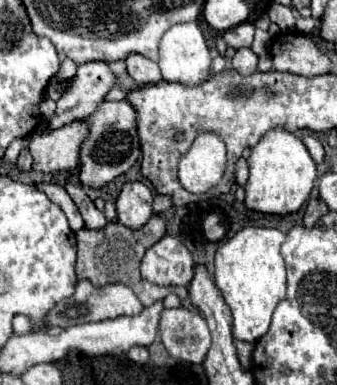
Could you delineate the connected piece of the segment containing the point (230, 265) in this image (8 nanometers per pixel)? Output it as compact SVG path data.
M243 228L215 254L215 284L233 316L233 336L255 344L271 324L275 306L285 298L285 264L279 248L285 234L277 228Z

